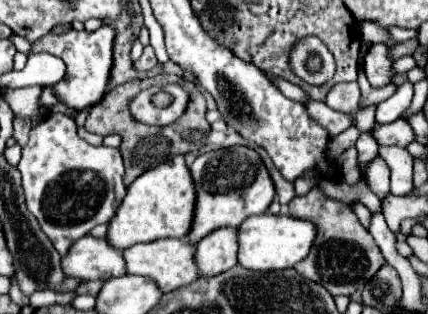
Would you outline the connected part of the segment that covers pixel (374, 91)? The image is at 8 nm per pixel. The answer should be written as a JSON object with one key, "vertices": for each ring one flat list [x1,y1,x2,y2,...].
{"vertices":[[358,70,358,84,360,84,360,90,362,90,362,98,360,98,360,104,362,106,370,106,370,104,380,104,382,100,386,100,388,96,392,96,396,92,396,84,390,82,382,88,372,88,364,76,362,70]]}

